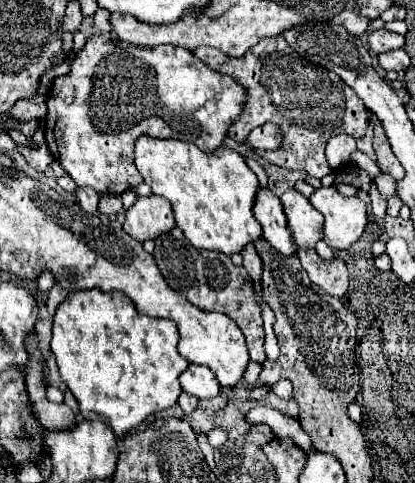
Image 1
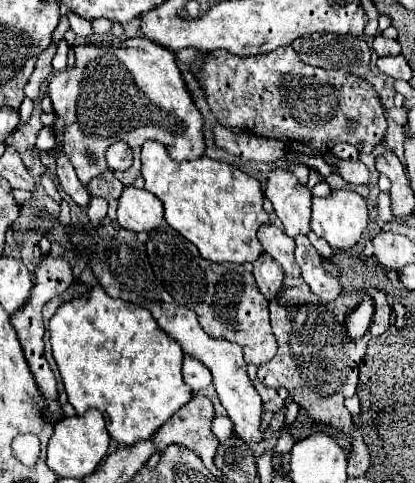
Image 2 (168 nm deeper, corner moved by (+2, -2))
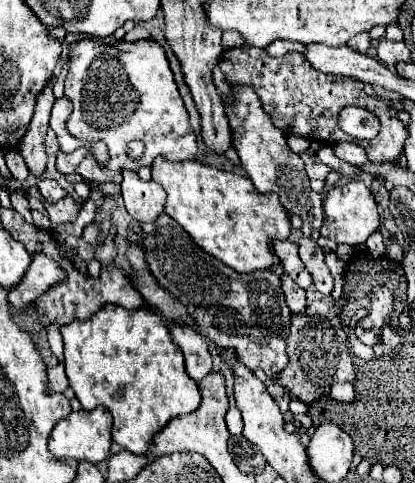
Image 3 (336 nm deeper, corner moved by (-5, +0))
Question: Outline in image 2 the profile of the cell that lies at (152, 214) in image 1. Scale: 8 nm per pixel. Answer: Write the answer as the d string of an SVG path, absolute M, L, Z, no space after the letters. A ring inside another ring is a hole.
M125 186L119 198L117 220L127 230L149 232L163 222L163 204L147 190Z

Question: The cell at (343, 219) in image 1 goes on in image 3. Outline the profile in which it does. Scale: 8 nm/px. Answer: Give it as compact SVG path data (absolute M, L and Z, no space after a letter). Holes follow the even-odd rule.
M350 180L348 184L334 186L328 190L324 198L324 222L322 222L322 232L334 240L336 244L348 244L348 246L358 246L368 240L372 232L378 230L380 216L376 210L374 194L362 180Z

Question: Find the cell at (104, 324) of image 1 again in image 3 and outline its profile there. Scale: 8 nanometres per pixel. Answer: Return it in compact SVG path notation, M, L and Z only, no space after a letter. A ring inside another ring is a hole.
M104 304L90 320L74 320L60 328L64 338L64 366L70 388L76 392L84 410L94 410L98 404L106 406L114 416L112 440L134 454L144 454L150 440L174 416L194 412L200 406L198 384L186 374L180 348L172 340L170 326L152 310L126 310L116 304Z

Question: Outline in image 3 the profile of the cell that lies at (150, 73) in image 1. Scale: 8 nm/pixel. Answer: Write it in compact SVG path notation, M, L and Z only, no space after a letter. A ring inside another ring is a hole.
M90 38L72 44L64 96L74 104L74 112L68 118L70 134L84 142L96 142L98 138L104 140L110 160L106 166L96 166L88 148L76 148L72 154L58 152L56 168L62 174L80 174L88 182L120 184L122 170L140 170L142 166L150 166L160 154L170 162L186 162L194 160L198 152L190 116L174 82L166 52L152 38L134 42L130 50L122 52L118 46ZM130 140L142 140L146 146L142 158L136 162L126 158L126 144Z

